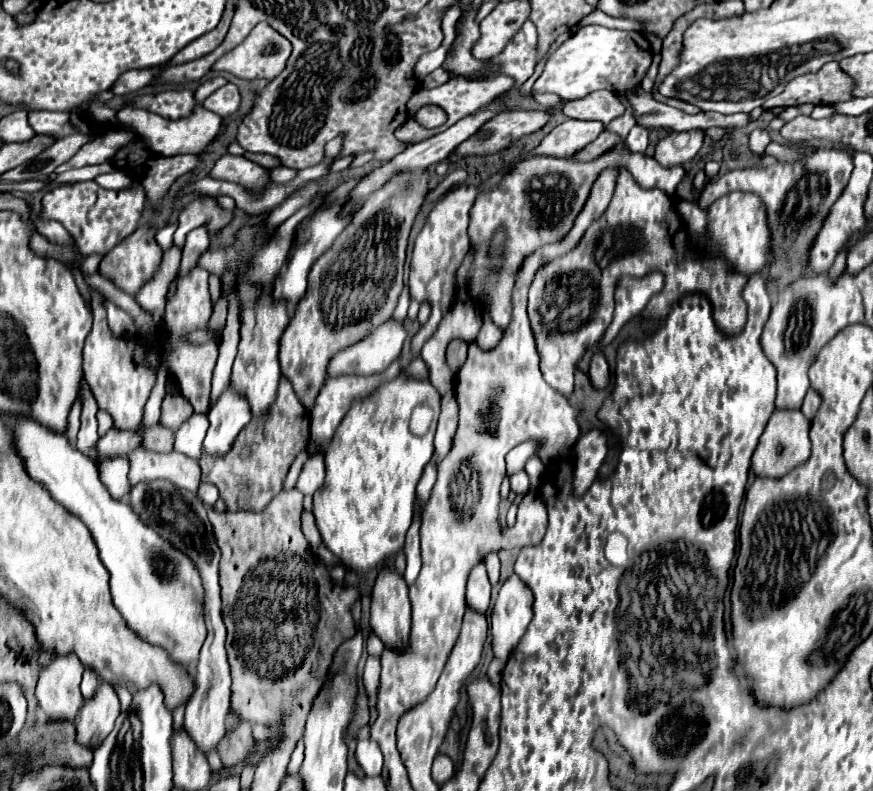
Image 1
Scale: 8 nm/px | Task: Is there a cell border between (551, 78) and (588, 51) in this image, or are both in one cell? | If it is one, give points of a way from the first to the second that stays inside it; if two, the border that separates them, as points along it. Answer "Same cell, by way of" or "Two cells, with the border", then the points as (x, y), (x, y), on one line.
Same cell, by way of (570, 67)

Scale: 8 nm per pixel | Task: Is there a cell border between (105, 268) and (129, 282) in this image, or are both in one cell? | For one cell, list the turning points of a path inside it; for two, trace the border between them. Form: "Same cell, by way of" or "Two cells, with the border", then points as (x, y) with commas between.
Same cell, by way of (117, 274)

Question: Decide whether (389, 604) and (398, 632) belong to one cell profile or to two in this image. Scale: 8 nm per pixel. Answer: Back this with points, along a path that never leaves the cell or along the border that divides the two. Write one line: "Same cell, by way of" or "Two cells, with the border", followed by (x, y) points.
Same cell, by way of (402, 618)

